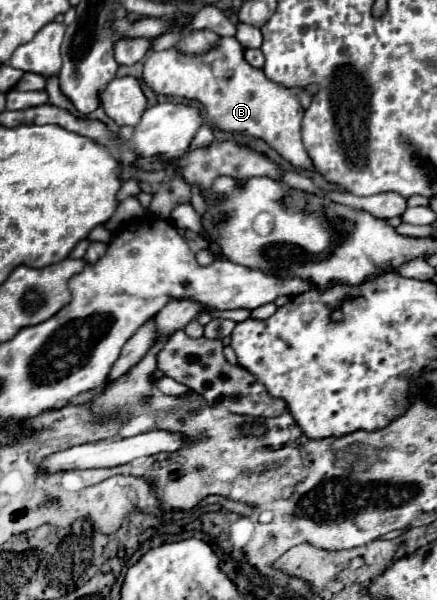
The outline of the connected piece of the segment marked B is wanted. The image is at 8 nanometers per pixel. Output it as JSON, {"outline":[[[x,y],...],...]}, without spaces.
{"outline":[[[222,37],[206,55],[184,55],[174,49],[156,51],[146,59],[142,79],[158,95],[184,97],[202,103],[210,127],[264,139],[296,169],[314,171],[312,159],[300,137],[304,109],[298,97],[290,89],[266,79],[264,71],[250,67],[242,55],[242,45],[234,37]]]}

